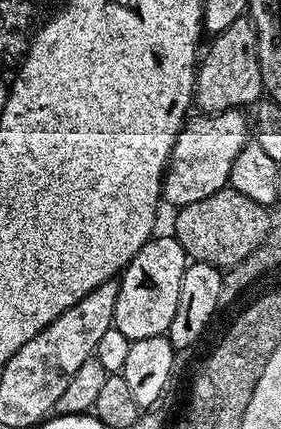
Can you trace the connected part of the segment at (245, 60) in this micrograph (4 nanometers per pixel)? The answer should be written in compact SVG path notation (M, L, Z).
M251 18L236 19L230 25L226 25L226 29L211 42L208 52L206 47L196 68L195 106L203 114L217 115L223 111L248 109L261 102L265 90L258 61L256 27Z

